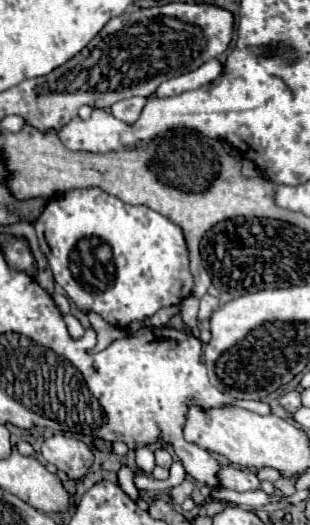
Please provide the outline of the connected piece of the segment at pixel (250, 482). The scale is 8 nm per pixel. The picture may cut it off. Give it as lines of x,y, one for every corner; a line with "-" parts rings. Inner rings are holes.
223,465
221,473
219,473
219,485
233,489
233,491
239,491
239,493
261,489
261,481
255,477
253,471
231,467
231,465

